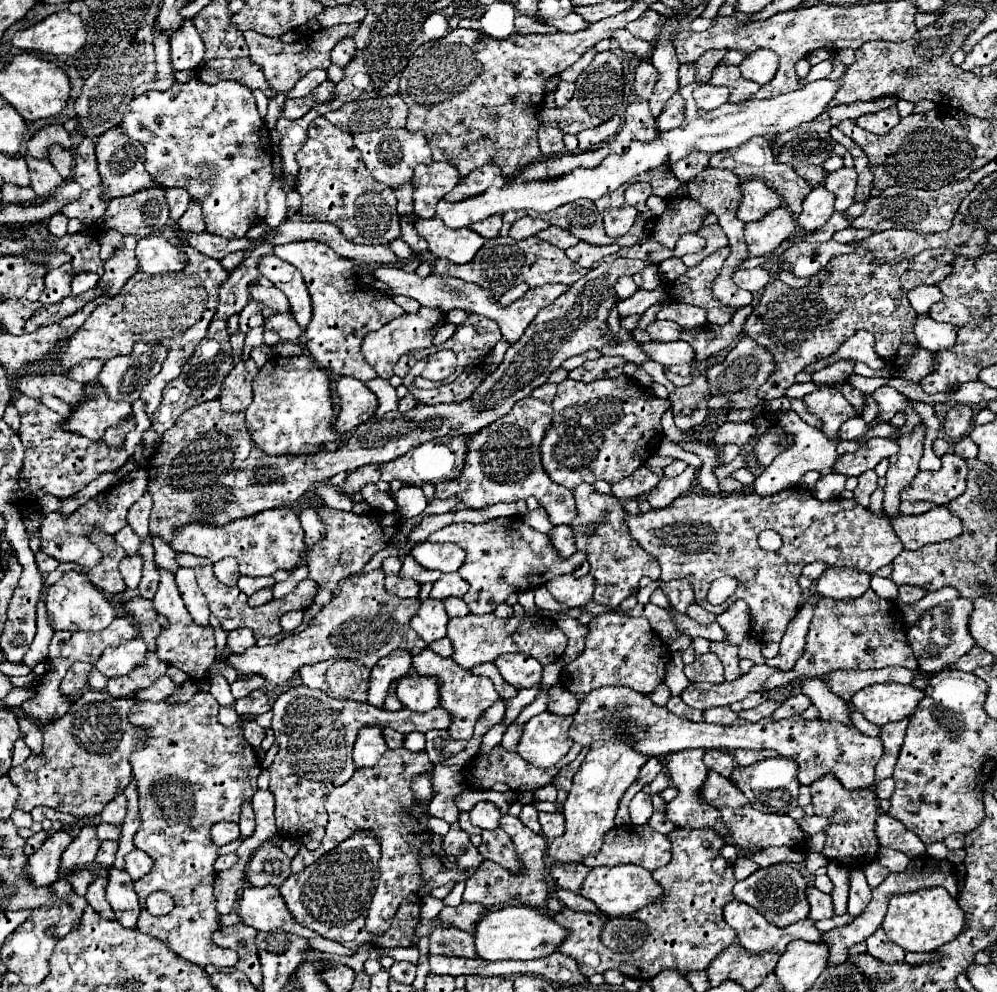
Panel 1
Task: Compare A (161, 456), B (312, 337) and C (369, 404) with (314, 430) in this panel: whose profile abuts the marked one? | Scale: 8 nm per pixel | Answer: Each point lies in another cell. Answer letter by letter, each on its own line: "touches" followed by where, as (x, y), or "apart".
A: touches (272, 454)
B: touches (318, 365)
C: touches (335, 430)

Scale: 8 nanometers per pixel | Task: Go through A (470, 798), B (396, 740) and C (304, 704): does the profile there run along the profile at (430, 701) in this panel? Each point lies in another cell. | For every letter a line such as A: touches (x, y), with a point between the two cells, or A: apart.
A: apart
B: apart
C: touches (419, 711)

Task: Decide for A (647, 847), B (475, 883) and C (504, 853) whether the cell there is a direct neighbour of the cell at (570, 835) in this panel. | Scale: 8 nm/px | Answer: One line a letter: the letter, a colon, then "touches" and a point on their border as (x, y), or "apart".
A: touches (602, 844)
B: touches (545, 852)
C: apart

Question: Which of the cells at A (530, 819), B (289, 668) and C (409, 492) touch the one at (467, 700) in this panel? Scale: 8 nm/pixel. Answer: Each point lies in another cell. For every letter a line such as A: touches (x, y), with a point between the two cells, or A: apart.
A: apart
B: touches (420, 650)
C: apart

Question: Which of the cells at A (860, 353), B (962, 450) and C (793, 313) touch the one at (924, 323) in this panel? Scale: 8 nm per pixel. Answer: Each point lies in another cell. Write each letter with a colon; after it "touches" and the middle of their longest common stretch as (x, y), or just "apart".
A: apart
B: apart
C: touches (914, 332)

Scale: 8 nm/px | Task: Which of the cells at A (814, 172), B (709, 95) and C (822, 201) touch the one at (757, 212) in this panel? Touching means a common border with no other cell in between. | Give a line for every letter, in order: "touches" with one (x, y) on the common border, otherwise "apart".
A: apart
B: apart
C: apart

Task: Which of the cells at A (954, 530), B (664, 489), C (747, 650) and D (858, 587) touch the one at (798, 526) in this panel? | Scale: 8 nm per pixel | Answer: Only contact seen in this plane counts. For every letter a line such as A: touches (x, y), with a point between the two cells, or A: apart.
A: touches (896, 534)
B: touches (670, 504)
C: touches (755, 638)
D: touches (851, 568)

